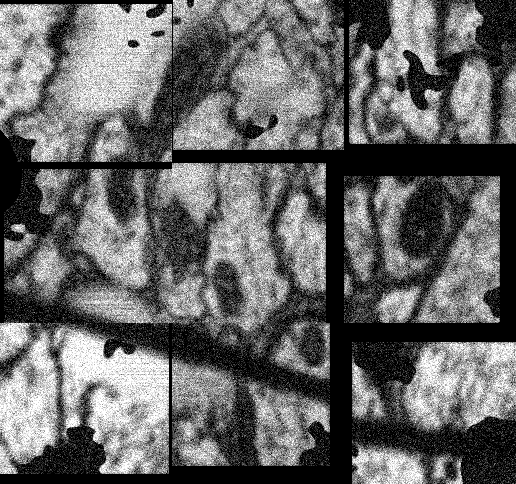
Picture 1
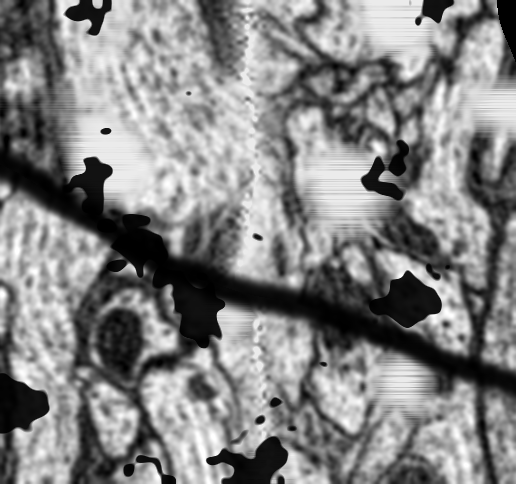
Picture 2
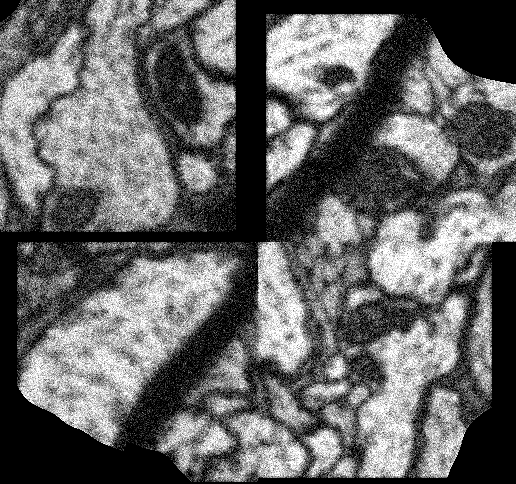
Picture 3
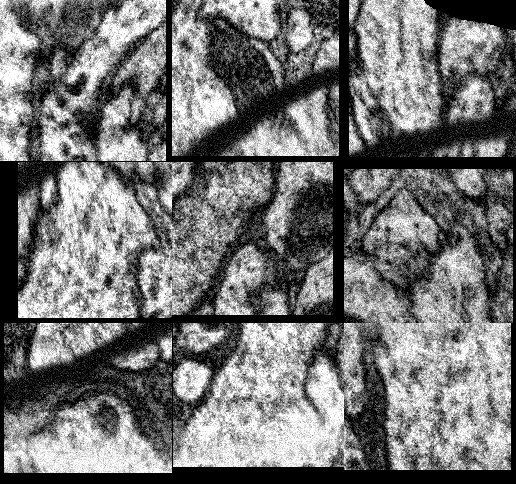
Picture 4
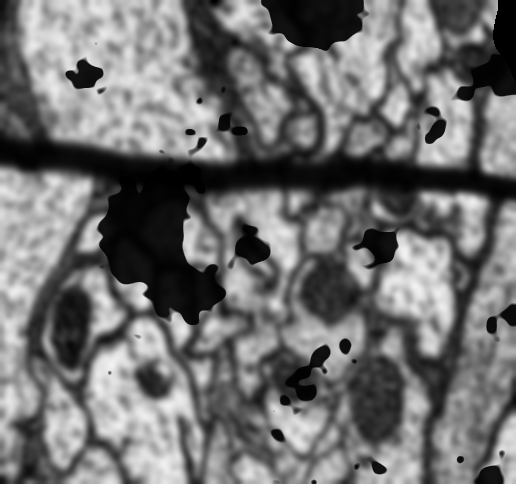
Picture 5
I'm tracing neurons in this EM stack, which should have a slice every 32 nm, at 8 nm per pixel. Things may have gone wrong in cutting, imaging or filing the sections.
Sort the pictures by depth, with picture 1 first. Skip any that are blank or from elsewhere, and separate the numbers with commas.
1, 4, 2, 3, 5

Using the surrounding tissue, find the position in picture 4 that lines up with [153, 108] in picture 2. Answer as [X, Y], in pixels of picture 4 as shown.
[477, 378]

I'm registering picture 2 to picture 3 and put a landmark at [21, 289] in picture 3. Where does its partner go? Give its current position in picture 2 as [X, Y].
[15, 111]

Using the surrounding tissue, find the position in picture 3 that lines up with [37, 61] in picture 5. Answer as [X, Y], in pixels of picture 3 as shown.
[48, 351]

